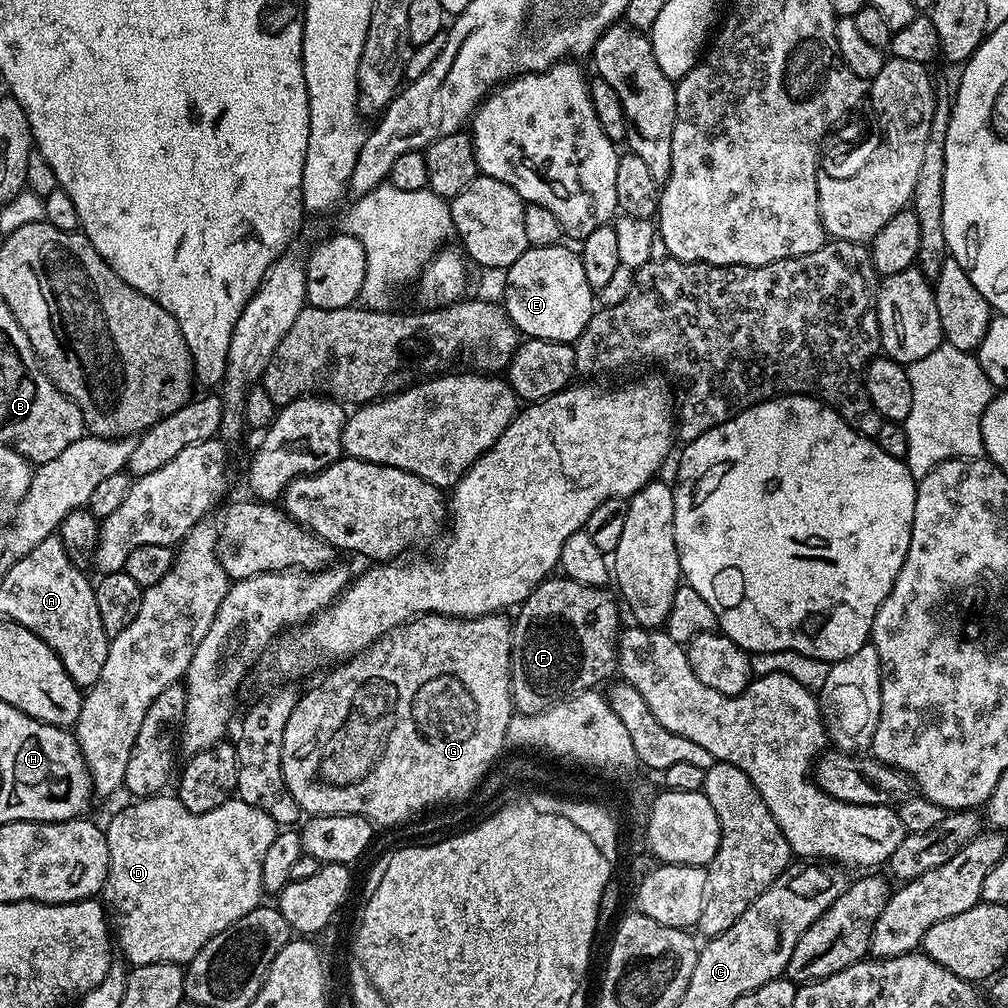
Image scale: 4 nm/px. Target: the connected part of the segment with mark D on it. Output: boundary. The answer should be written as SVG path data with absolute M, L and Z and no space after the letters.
M168 795L128 802L132 804L114 813L112 821L106 824L110 866L102 903L115 947L132 966L158 962L187 966L214 934L222 934L238 918L261 907L260 896L265 895L264 859L278 831L274 818L239 798L203 814L194 814L182 806L179 795Z

